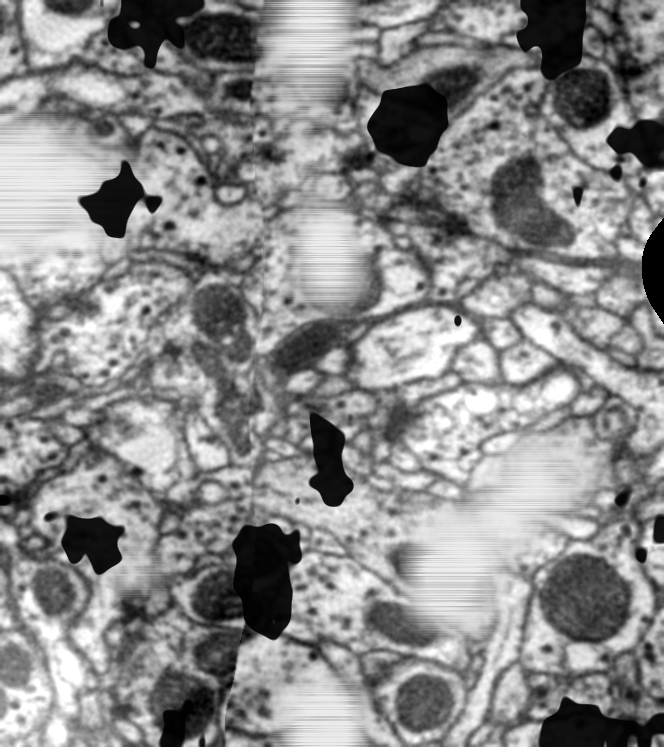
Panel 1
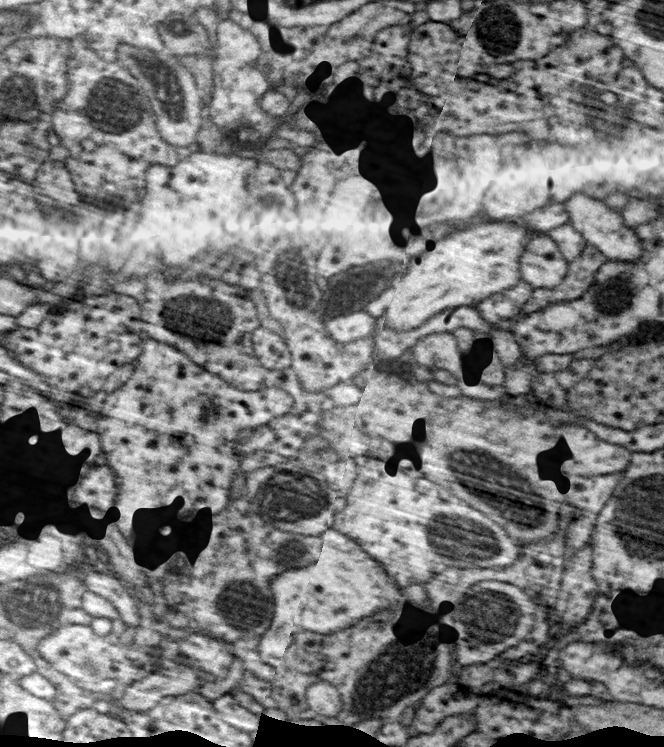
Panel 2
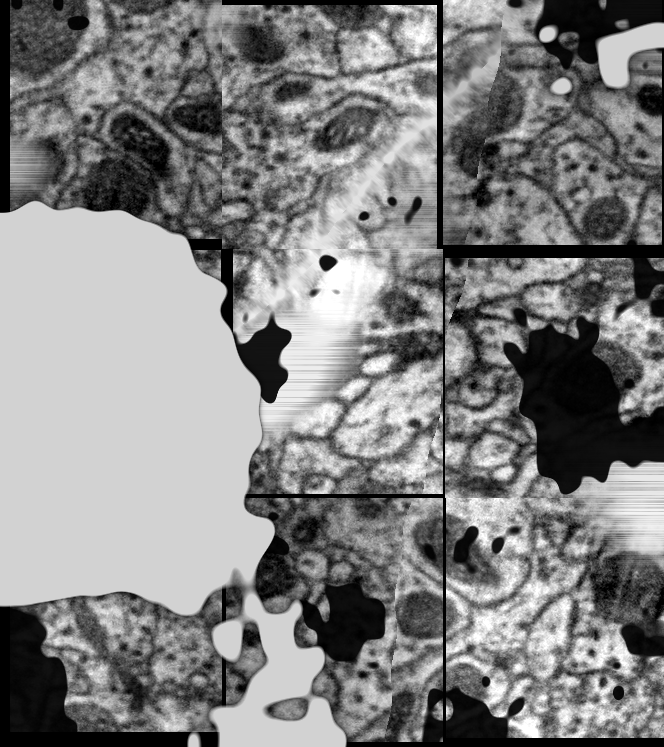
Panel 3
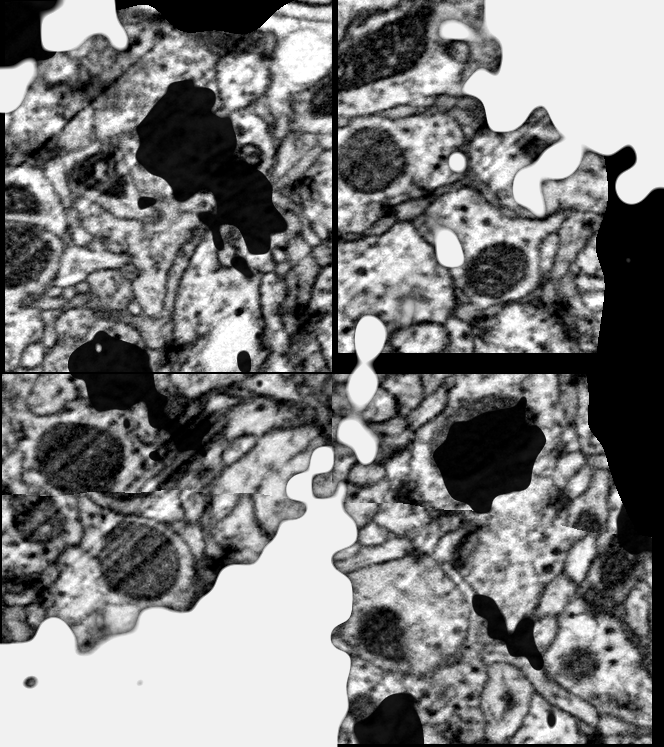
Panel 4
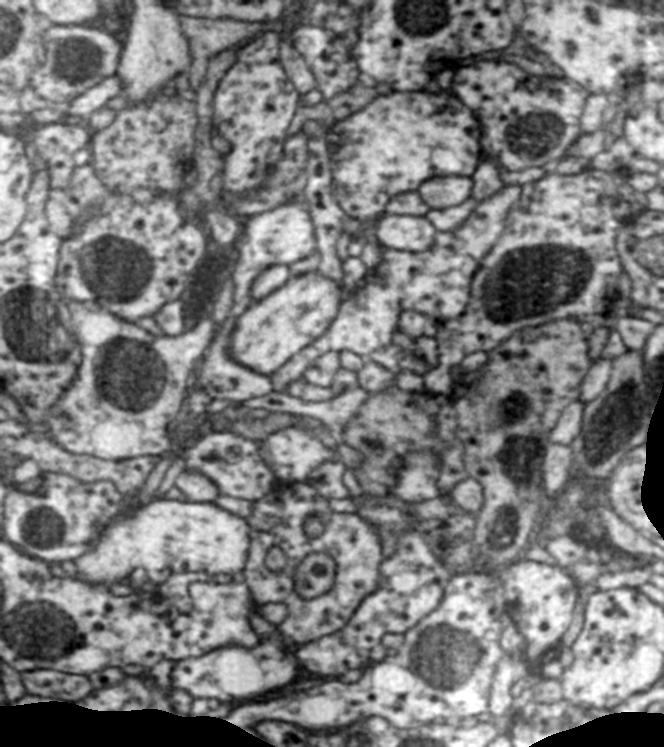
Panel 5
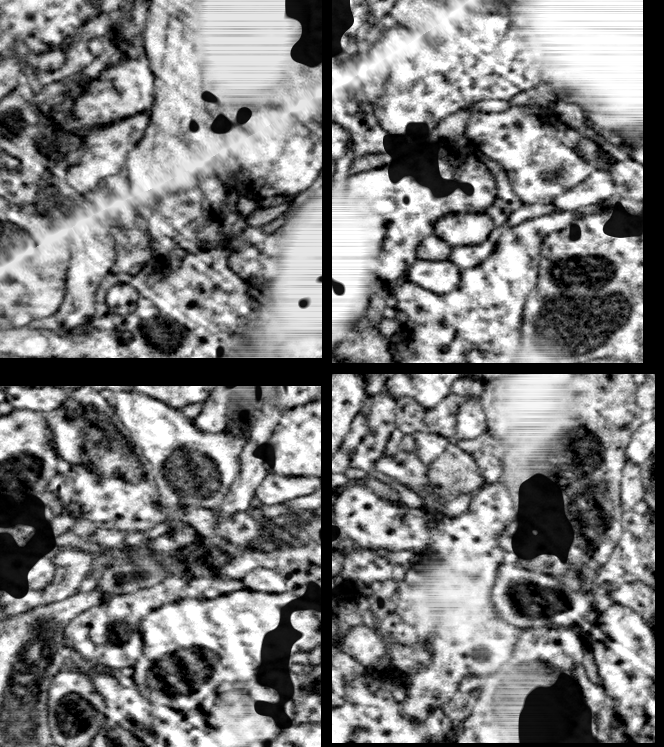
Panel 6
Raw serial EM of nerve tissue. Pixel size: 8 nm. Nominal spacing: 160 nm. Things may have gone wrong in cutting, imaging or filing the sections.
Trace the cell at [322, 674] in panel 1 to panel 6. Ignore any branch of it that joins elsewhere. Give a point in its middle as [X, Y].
[189, 648]

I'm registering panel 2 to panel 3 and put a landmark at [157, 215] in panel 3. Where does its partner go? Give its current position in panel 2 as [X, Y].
[162, 127]

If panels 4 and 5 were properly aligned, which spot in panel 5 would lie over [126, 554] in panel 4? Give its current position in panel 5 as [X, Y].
[116, 368]

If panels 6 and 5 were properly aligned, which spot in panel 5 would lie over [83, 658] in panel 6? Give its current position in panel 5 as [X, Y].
[6, 547]

